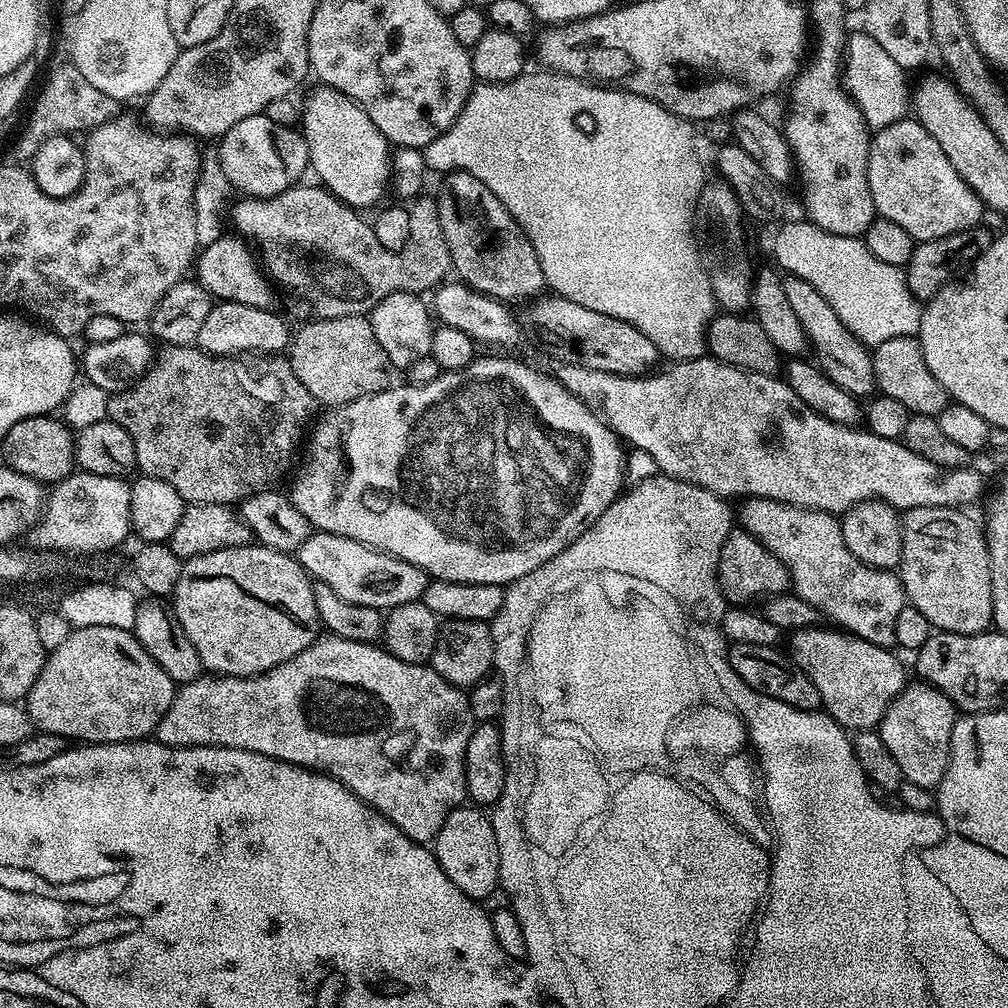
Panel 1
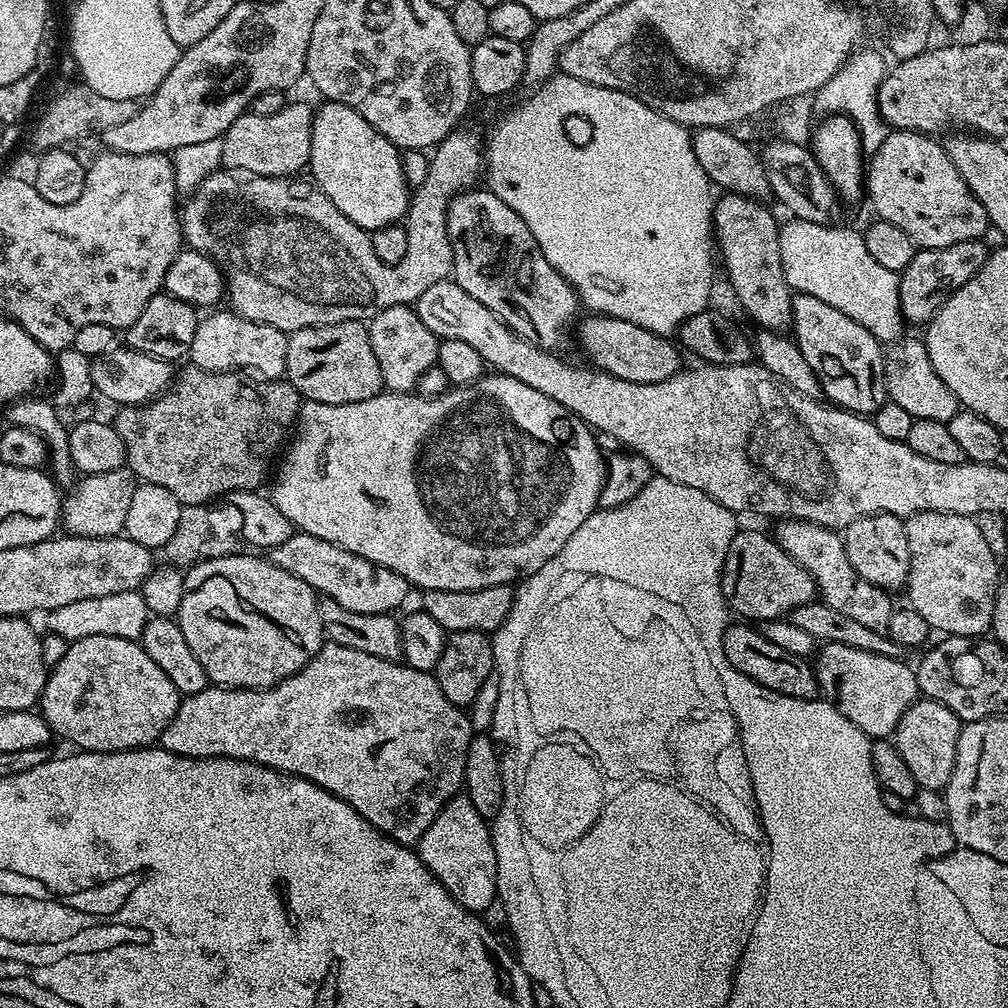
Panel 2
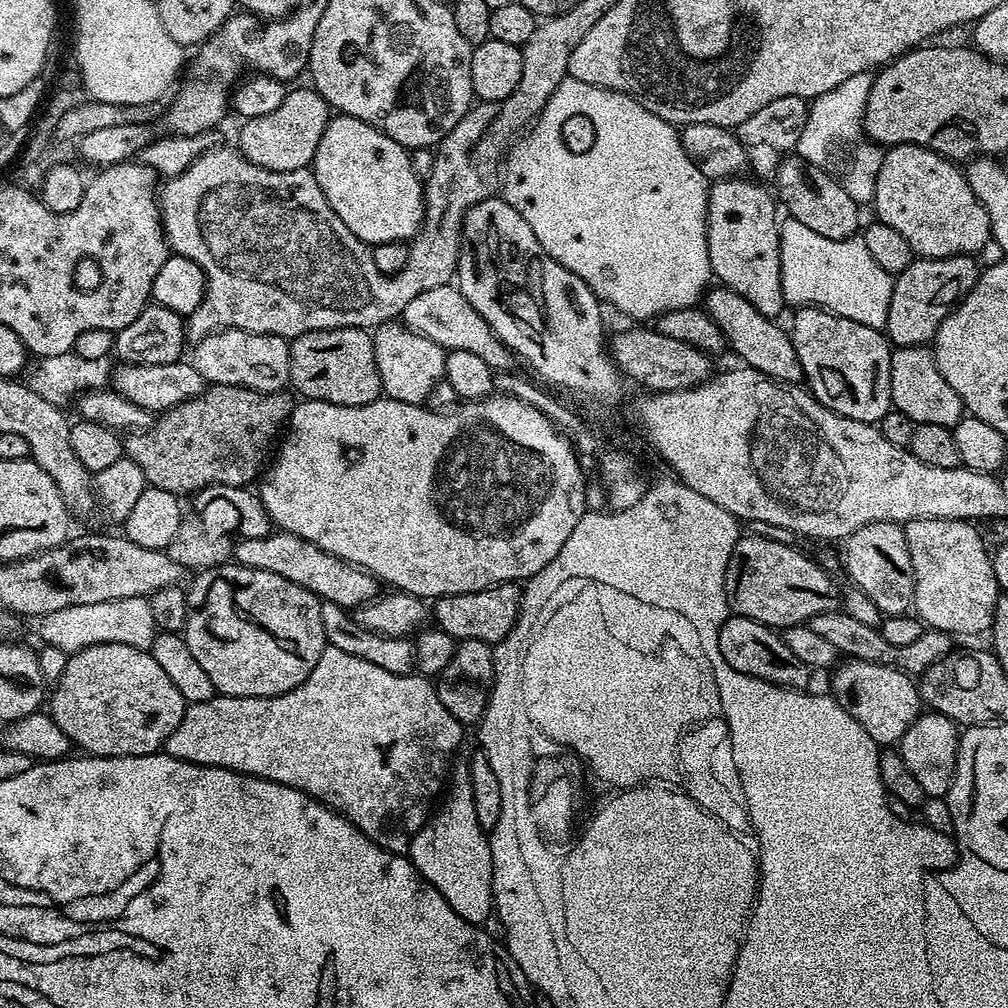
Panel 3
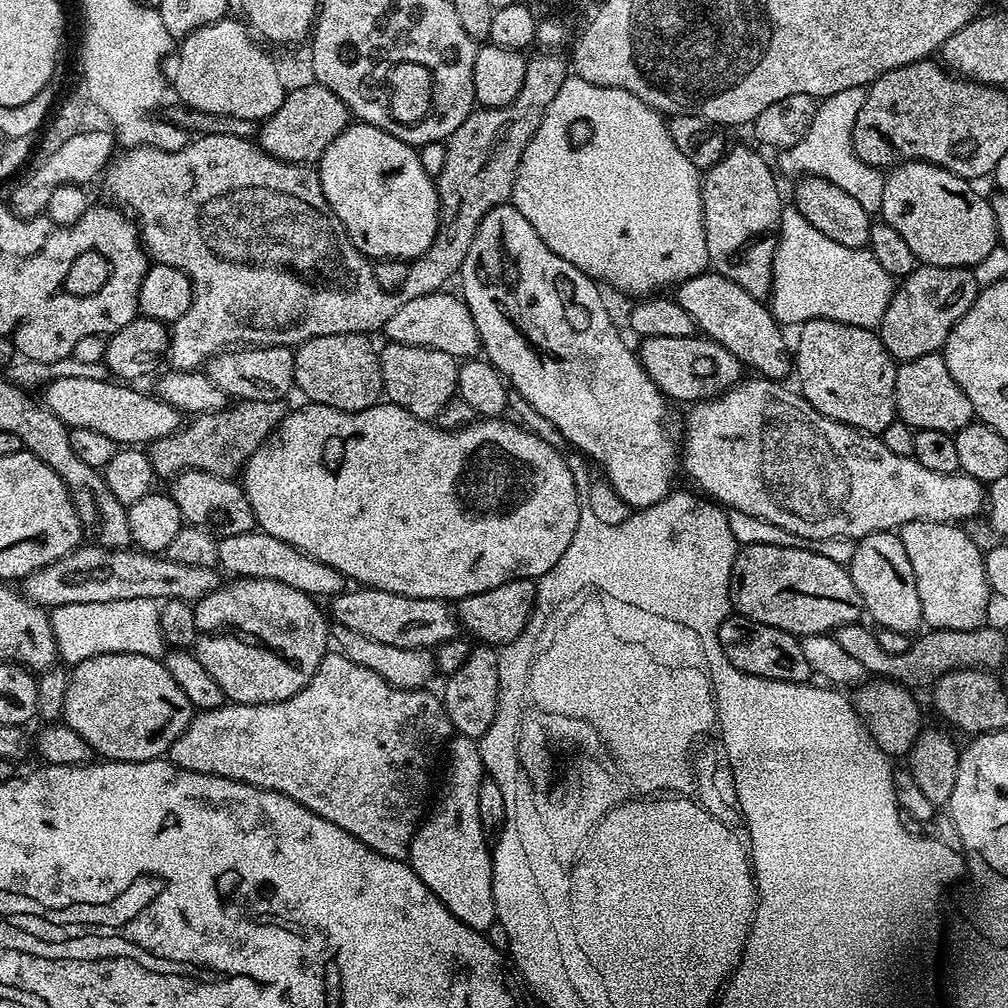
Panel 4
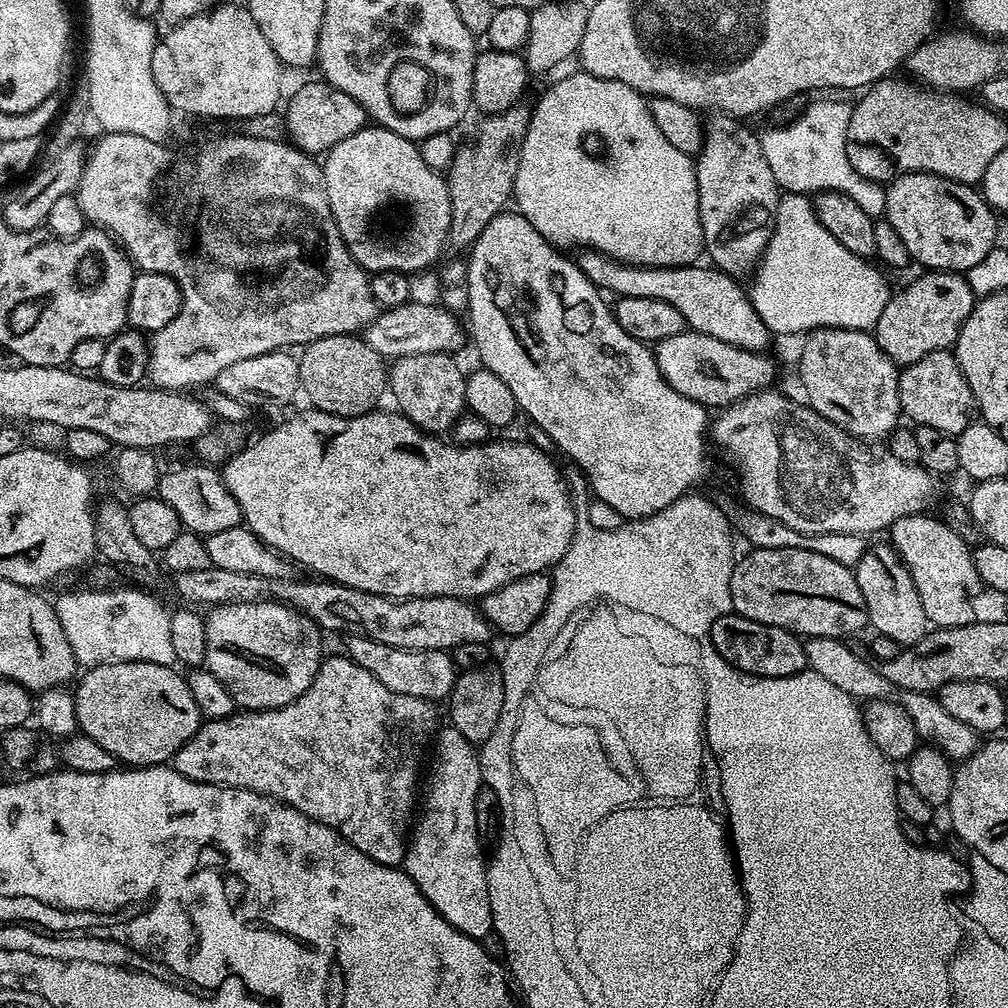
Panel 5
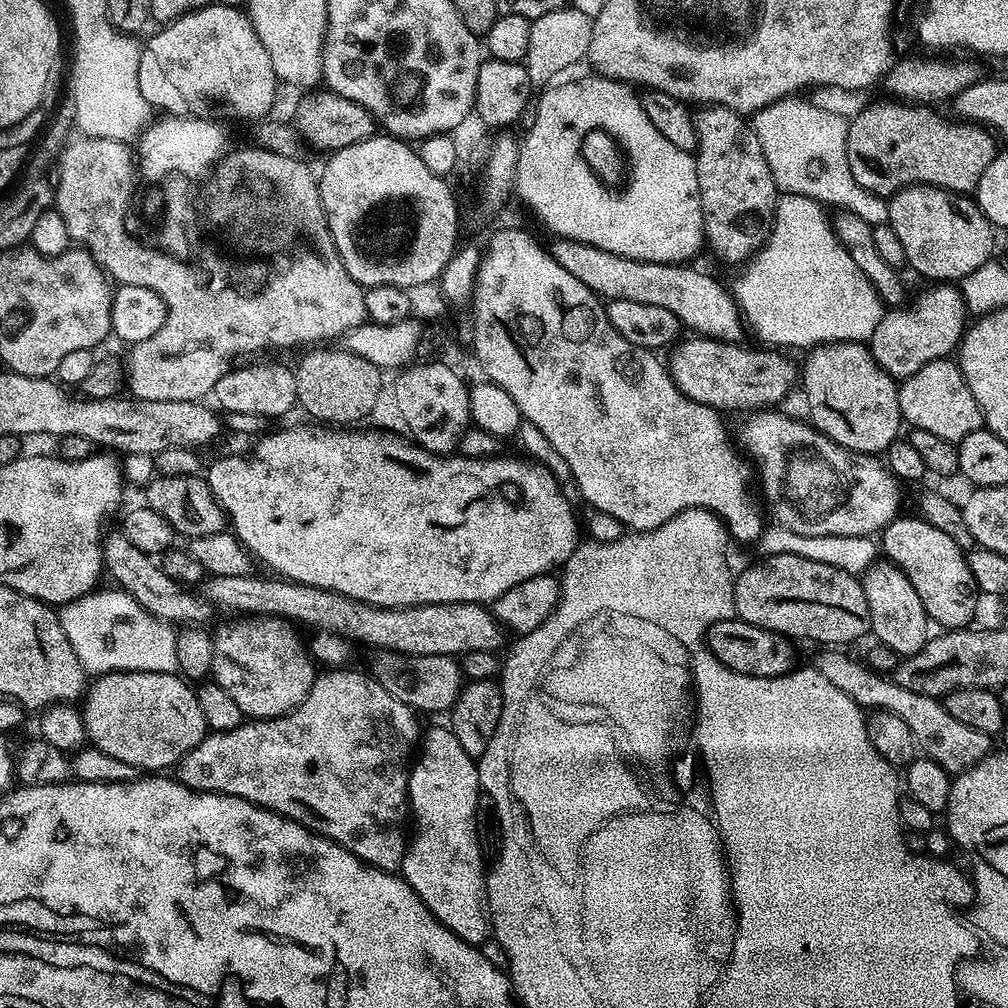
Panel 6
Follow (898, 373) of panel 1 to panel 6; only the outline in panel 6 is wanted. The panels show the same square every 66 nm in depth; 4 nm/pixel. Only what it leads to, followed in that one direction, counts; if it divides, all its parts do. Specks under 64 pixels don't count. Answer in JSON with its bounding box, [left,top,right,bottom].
[898,359,985,442]

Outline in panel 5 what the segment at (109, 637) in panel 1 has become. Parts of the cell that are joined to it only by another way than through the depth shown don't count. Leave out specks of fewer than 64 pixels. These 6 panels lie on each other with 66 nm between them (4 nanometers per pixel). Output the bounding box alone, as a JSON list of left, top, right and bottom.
[74,662,202,766]

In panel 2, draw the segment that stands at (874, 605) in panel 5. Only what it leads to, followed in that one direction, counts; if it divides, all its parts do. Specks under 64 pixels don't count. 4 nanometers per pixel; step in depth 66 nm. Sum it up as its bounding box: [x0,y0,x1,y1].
[842,512,909,592]

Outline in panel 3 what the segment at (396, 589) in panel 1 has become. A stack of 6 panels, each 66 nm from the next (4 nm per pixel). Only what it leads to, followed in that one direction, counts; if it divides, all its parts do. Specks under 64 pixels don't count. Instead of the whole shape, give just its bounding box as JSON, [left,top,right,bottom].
[234,530,378,610]

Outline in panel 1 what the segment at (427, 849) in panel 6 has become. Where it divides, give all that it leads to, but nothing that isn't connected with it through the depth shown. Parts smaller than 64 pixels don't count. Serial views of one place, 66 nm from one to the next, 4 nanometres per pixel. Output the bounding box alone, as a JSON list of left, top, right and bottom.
[434,806,500,902]

